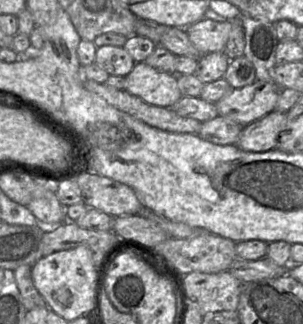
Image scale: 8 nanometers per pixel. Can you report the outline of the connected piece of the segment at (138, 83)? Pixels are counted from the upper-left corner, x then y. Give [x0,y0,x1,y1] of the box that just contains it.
[125,62,183,107]

